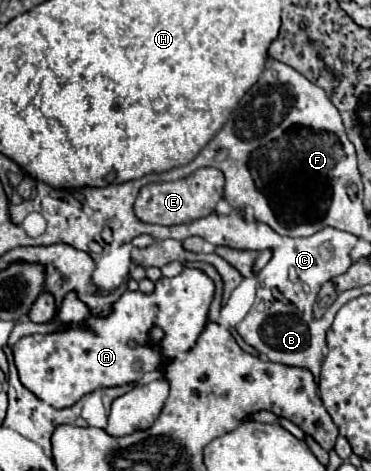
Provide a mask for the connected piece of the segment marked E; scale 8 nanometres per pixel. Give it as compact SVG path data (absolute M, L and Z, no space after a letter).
M202 168L182 180L146 184L134 202L134 214L138 220L146 224L160 224L160 226L190 224L198 218L214 214L216 204L222 196L224 196L224 174L218 168Z

